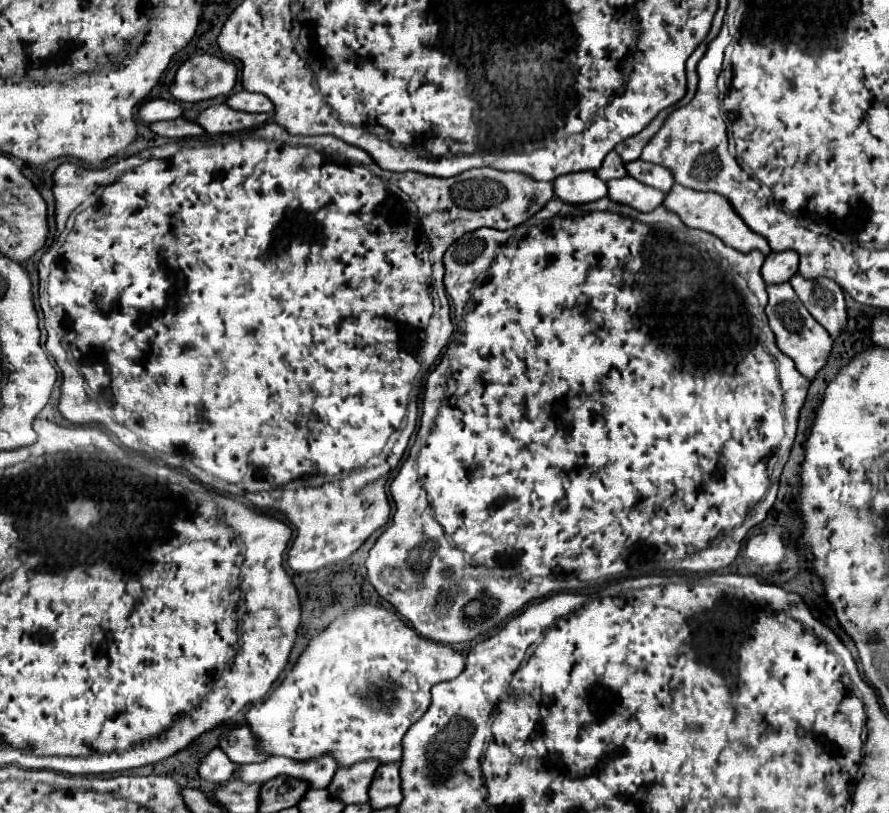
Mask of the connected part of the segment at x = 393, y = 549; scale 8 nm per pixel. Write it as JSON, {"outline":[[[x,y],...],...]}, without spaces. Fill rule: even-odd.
{"outline":[[[608,197],[596,201],[602,211],[594,211],[588,205],[590,203],[572,205],[560,199],[552,199],[540,213],[534,215],[532,221],[506,231],[484,227],[464,233],[444,253],[444,285],[446,293],[450,293],[454,301],[456,329],[442,355],[440,365],[430,373],[426,381],[422,419],[416,441],[410,449],[408,459],[390,485],[396,513],[366,559],[368,579],[380,597],[390,601],[396,611],[406,617],[412,627],[426,639],[446,645],[476,641],[492,633],[510,617],[510,599],[514,599],[514,595],[522,593],[526,601],[532,601],[544,599],[558,591],[570,591],[572,585],[568,581],[572,577],[566,575],[616,577],[624,573],[636,577],[652,571],[660,573],[664,569],[674,569],[672,561],[680,561],[684,557],[692,561],[696,559],[694,573],[714,573],[728,567],[736,559],[748,531],[766,519],[770,507],[776,501],[779,476],[784,463],[788,461],[796,433],[794,413],[786,413],[784,409],[786,397],[782,391],[778,365],[772,361],[772,357],[782,357],[782,351],[776,349],[772,331],[764,331],[766,347],[762,337],[758,337],[758,329],[770,329],[765,314],[766,307],[762,311],[756,295],[740,295],[738,289],[734,289],[730,283],[726,299],[726,277],[730,271],[722,265],[724,253],[712,253],[708,241],[702,239],[706,233],[688,229],[682,223],[680,227],[674,227],[670,223],[648,225],[646,221],[638,221],[658,217],[674,219],[674,215],[668,215],[664,207],[658,207],[650,213],[640,213],[636,209],[614,203]],[[642,223],[652,229],[650,235],[648,231],[642,233]],[[640,271],[646,273],[646,281],[642,281],[642,285],[638,285]],[[414,549],[420,551],[420,555],[410,557]]]}

